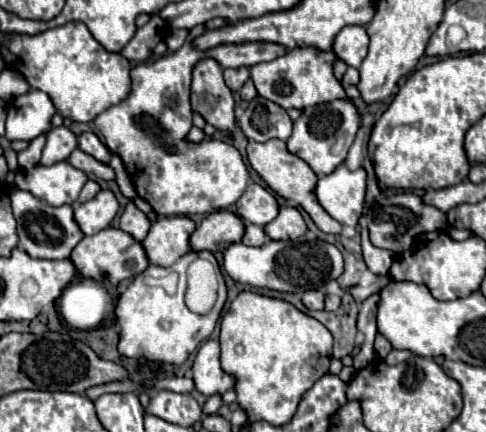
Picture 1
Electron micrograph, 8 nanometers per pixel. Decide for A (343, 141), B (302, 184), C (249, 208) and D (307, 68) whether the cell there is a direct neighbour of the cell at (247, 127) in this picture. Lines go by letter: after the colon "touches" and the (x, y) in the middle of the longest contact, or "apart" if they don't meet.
A: touches (291, 131)
B: touches (267, 140)
C: apart
D: touches (272, 102)

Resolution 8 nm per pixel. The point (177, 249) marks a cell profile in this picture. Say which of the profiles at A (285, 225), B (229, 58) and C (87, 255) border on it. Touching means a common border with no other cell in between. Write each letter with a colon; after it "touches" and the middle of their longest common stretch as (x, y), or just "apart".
A: apart
B: touches (173, 215)
C: touches (145, 252)

